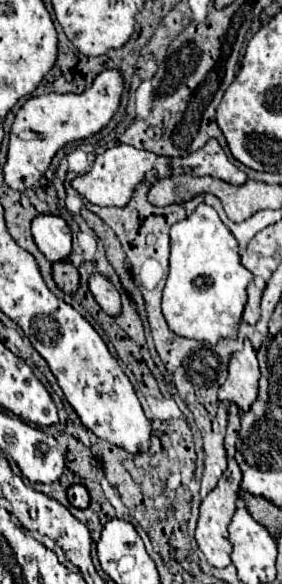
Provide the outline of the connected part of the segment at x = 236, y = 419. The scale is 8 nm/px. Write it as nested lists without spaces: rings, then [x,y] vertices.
[[[229,406],[229,426],[227,426],[227,434],[225,434],[225,448],[227,448],[227,458],[229,458],[229,466],[225,470],[225,474],[221,476],[219,484],[207,494],[207,498],[201,504],[201,514],[199,514],[199,522],[195,530],[195,540],[199,550],[205,554],[207,562],[215,568],[225,568],[231,564],[231,542],[229,542],[229,534],[227,528],[231,524],[231,518],[235,514],[235,502],[239,498],[239,484],[241,484],[241,468],[235,462],[235,442],[237,442],[237,434],[241,428],[241,414],[237,406]]]

